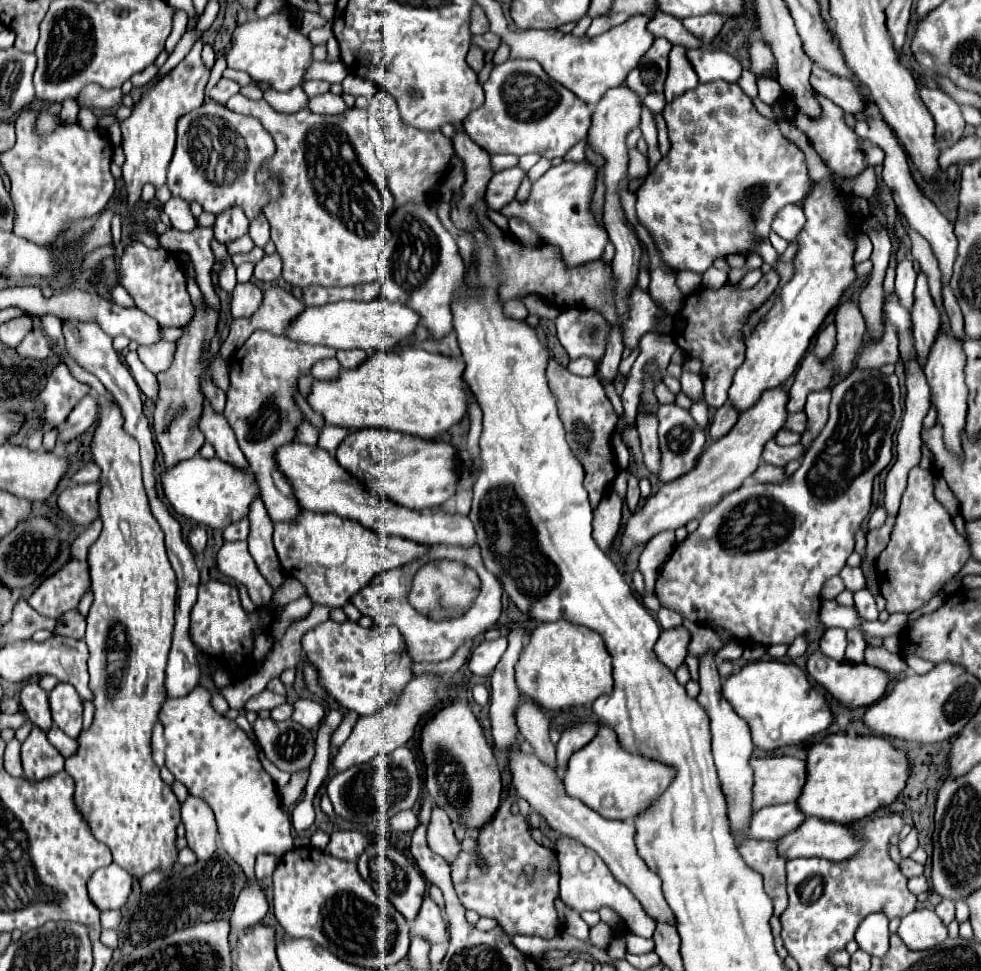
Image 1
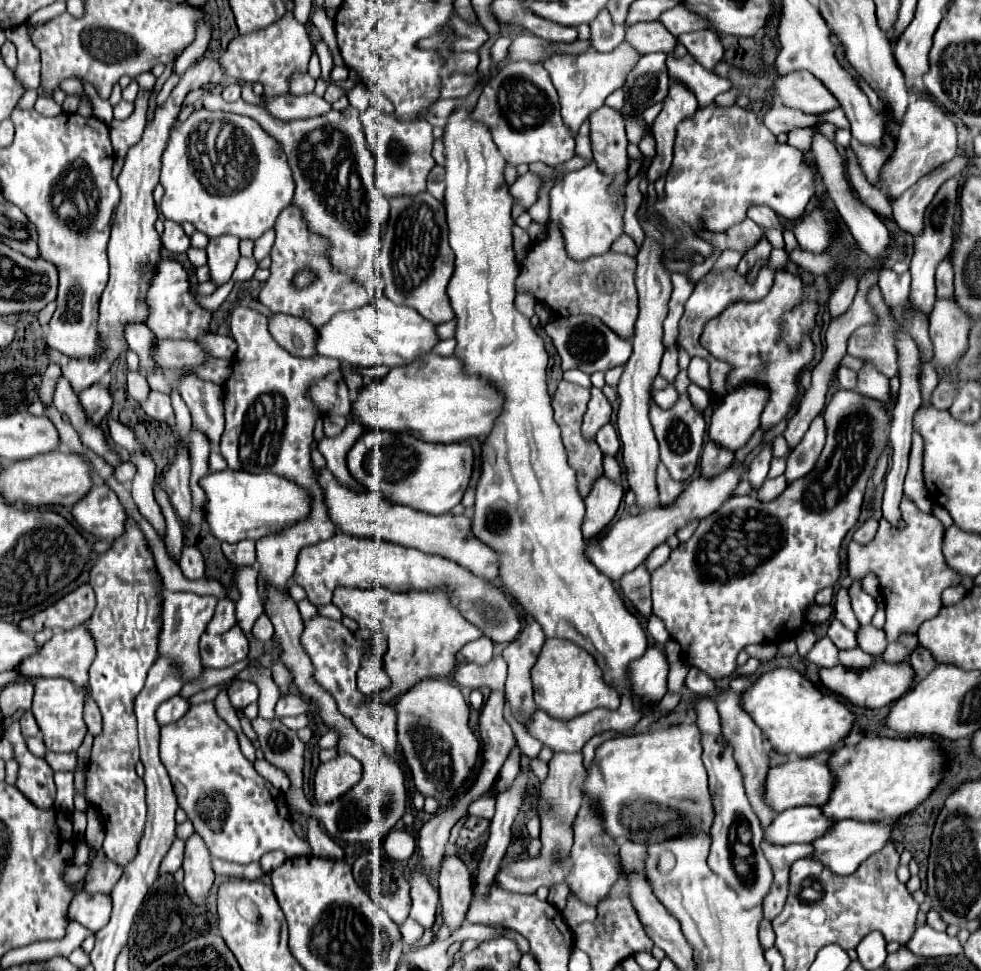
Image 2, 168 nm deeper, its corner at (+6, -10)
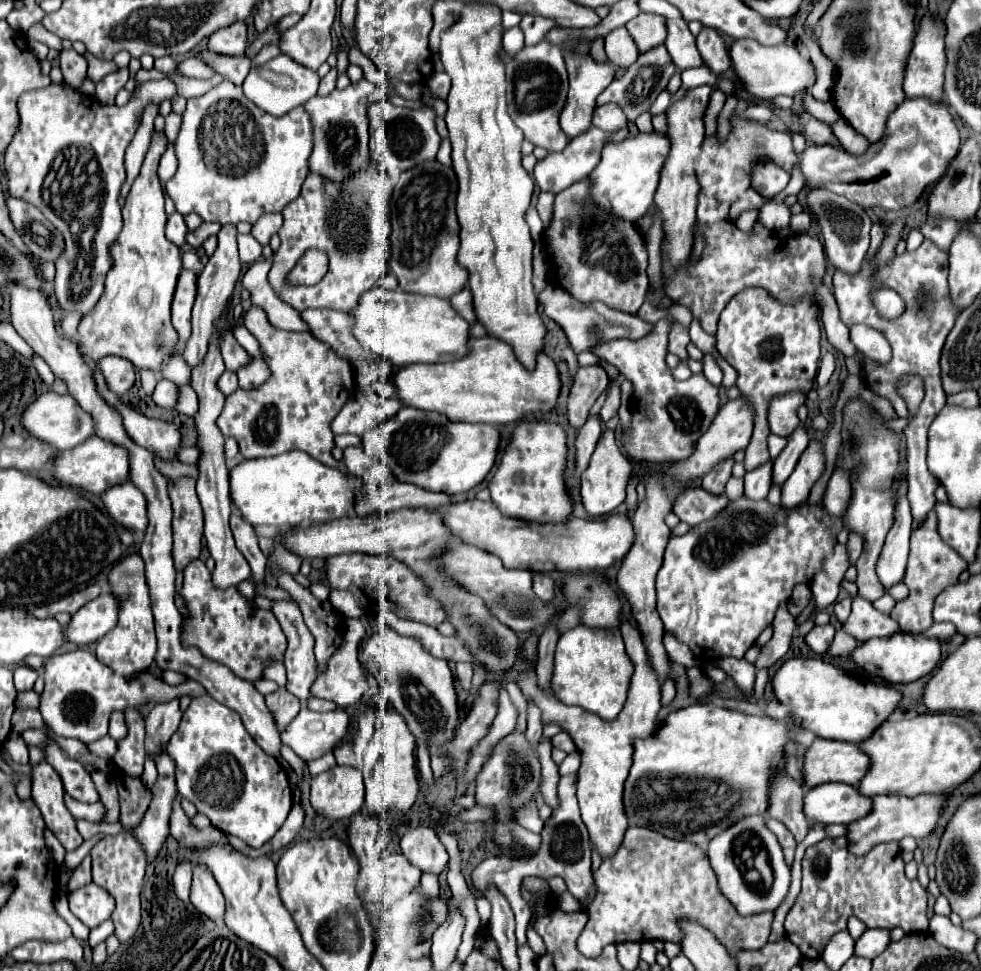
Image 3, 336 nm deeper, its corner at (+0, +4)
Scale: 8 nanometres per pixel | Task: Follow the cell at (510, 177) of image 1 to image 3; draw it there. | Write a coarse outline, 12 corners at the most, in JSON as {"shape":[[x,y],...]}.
{"shape":[[596,126],[534,166],[540,190],[584,180],[610,134]]}

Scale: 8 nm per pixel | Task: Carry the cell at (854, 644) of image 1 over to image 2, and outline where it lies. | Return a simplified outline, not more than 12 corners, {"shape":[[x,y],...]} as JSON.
{"shape":[[836,618],[828,638],[840,650],[856,648],[856,634]]}

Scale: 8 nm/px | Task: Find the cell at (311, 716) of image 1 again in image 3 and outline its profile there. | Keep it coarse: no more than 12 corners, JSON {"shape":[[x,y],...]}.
{"shape":[[344,710],[300,714],[282,734],[298,758],[314,760],[344,740]]}

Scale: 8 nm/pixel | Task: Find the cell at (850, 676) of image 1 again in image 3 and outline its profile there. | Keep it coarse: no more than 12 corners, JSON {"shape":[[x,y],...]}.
{"shape":[[898,632],[848,658],[874,678],[908,684],[940,662],[940,640]]}

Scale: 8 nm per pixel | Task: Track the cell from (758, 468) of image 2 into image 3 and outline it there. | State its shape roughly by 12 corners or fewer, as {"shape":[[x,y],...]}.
{"shape":[[772,460],[744,476],[744,494],[766,498],[772,484]]}

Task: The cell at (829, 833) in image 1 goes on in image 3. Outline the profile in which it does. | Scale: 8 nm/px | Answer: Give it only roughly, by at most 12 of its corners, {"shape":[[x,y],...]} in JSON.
{"shape":[[946,794],[874,796],[848,824],[848,850],[924,838]]}

